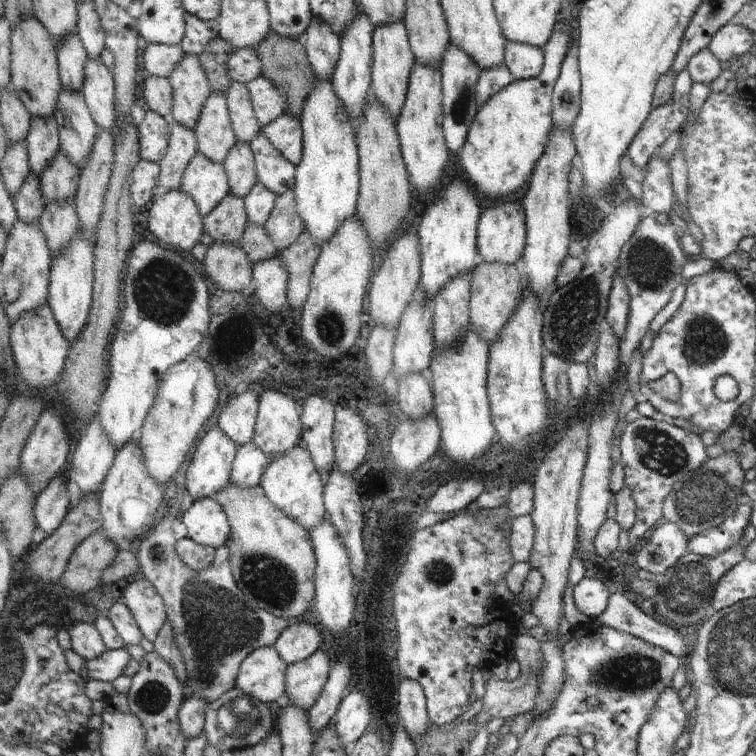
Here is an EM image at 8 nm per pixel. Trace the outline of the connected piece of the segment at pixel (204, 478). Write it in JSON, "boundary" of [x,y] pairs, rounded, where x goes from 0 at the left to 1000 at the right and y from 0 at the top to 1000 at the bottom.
{"boundary":[[[290,563],[280,565],[262,585],[255,606],[246,622],[246,644],[257,661],[287,653],[307,635],[308,610],[312,607],[315,587]]]}

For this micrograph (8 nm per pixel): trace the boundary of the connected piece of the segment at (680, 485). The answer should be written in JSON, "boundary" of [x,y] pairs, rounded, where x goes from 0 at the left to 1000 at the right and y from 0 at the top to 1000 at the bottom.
{"boundary":[[[975,598],[956,599],[944,607],[937,606],[927,618],[889,643],[874,668],[877,689],[896,694],[907,714],[937,698],[947,697],[983,660],[983,623],[978,618]]]}

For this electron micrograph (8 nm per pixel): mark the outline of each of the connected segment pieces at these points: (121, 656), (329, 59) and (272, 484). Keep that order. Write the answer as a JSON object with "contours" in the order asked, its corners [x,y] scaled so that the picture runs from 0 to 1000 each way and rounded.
{"contours":[[[[165,858],[138,862],[130,872],[115,874],[116,897],[149,902],[163,893],[165,882],[173,873]]],[[[415,21],[399,57],[422,106],[438,107],[450,82],[451,48],[425,22]]],[[[397,587],[353,612],[344,642],[366,672],[386,683],[399,697],[411,701],[422,696],[434,681],[429,663],[429,636],[430,632],[419,619],[413,599],[402,587]]]]}

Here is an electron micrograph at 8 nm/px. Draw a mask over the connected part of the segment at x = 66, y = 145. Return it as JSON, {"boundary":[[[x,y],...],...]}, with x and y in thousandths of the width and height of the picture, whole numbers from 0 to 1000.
{"boundary":[[[82,116],[71,155],[79,169],[79,196],[110,222],[126,194],[131,167],[111,124]]]}

